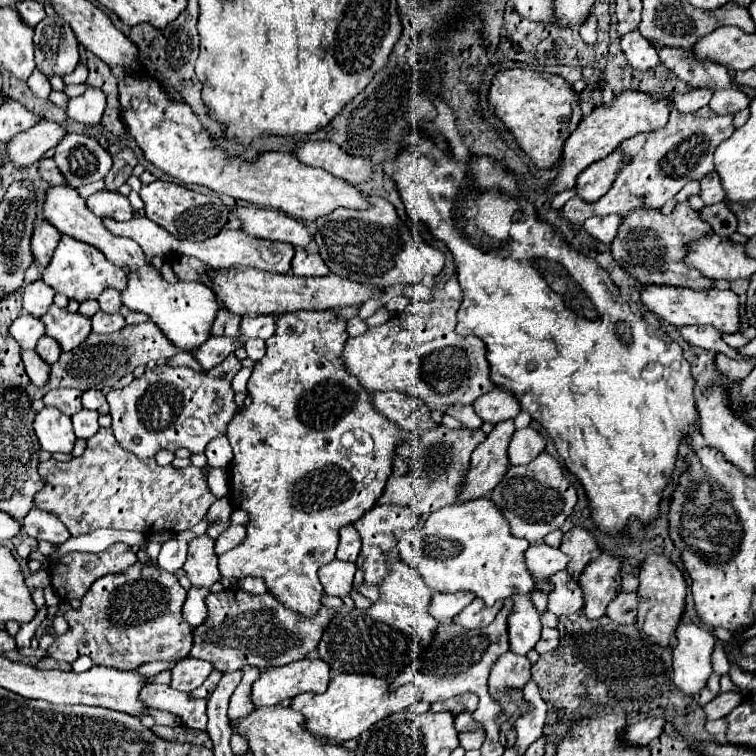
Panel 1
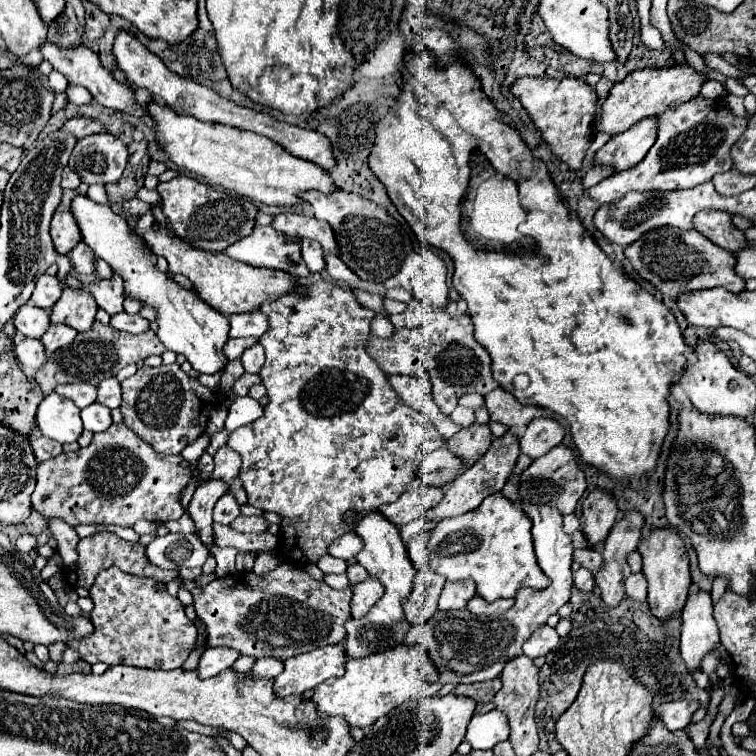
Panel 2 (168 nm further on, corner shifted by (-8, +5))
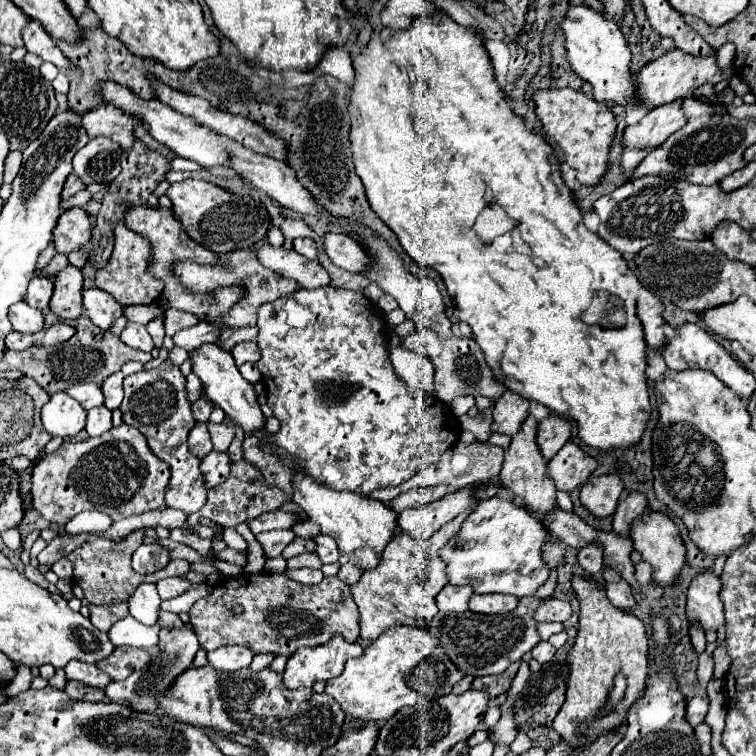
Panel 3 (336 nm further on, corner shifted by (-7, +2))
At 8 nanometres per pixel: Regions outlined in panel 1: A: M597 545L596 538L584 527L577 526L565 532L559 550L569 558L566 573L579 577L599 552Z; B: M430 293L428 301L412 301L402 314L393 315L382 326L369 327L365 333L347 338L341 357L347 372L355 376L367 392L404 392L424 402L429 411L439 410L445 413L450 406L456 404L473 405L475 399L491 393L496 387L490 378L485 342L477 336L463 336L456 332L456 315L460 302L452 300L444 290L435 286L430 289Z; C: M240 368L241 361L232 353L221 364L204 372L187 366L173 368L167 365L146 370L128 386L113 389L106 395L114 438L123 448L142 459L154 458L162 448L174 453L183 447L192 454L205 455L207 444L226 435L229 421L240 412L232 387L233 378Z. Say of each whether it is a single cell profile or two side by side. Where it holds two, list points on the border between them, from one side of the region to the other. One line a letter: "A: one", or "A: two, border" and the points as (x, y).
A: one
B: one
C: one

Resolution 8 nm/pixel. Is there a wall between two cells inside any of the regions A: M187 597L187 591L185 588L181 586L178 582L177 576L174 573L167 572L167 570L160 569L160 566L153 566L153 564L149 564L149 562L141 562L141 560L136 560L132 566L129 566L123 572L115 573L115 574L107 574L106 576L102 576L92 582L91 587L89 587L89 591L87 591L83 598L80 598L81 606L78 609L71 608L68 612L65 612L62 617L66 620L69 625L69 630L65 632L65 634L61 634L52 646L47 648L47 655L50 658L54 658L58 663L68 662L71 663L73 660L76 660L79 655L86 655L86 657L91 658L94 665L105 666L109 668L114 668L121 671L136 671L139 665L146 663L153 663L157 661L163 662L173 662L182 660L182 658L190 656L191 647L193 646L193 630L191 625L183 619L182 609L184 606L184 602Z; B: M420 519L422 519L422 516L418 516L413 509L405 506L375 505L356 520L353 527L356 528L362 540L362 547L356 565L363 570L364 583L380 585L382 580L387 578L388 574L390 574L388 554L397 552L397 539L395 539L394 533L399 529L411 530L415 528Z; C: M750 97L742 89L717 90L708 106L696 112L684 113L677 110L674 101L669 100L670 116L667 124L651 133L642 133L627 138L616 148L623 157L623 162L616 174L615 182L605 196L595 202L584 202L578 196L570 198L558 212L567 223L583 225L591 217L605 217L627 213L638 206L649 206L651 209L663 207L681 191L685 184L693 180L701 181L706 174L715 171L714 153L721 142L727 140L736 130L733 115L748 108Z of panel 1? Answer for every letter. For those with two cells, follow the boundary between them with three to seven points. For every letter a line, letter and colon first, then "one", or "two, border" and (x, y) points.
A: one
B: one
C: two, border (708, 106), (721, 115), (727, 112), (733, 114)

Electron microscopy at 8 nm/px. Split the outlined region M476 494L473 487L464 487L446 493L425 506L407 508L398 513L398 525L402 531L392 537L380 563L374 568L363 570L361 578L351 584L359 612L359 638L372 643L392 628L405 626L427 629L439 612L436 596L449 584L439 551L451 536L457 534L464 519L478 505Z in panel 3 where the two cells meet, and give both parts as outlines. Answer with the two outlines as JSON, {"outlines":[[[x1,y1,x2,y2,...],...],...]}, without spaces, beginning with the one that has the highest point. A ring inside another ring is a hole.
{"outlines":[[[464,487,446,493,439,500,425,506,407,508,398,513,398,525,410,536,426,540,449,520,456,518,462,512,474,509,479,503,476,494,477,491,473,487]],[[473,509,449,520,426,540,418,540,403,531,392,537,380,563,374,568,363,570,361,578,351,584,351,592,359,612,359,638,372,643,383,632,392,628,405,626,427,629,432,618,439,612,436,596,449,584,439,551,451,536,457,534,471,512]]]}

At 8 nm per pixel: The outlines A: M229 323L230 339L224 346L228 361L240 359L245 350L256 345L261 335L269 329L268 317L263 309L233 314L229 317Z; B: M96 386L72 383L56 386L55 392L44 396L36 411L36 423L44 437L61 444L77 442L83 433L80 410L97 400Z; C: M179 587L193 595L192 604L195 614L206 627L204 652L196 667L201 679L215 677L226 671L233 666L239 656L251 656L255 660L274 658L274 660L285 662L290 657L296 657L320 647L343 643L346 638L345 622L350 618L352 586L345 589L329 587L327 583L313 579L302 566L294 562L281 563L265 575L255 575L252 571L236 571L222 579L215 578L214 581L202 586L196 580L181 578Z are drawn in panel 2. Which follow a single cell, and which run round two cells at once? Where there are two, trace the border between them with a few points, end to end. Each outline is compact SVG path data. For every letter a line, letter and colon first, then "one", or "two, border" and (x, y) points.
A: two, border (230, 338), (250, 335), (257, 340)
B: two, border (55, 392), (68, 398), (79, 410)
C: two, border (205, 646), (229, 646), (234, 648), (240, 655)

